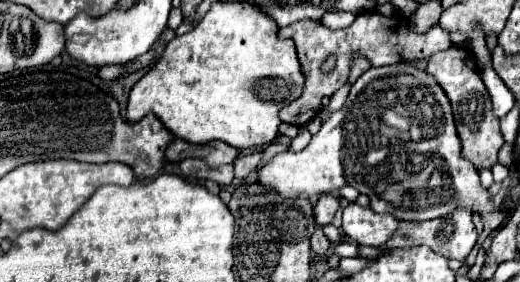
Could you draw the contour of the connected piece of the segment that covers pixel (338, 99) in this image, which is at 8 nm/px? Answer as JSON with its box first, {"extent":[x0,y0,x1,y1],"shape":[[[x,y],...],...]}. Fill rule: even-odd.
{"extent":[320,83,350,119],"shape":[[[346,83],[344,87],[340,87],[340,89],[330,97],[330,105],[328,105],[328,109],[326,109],[326,111],[322,111],[322,113],[320,113],[320,117],[322,117],[322,119],[326,119],[332,111],[338,111],[338,109],[344,105],[344,101],[346,101],[348,93],[350,93],[350,83]]]}

